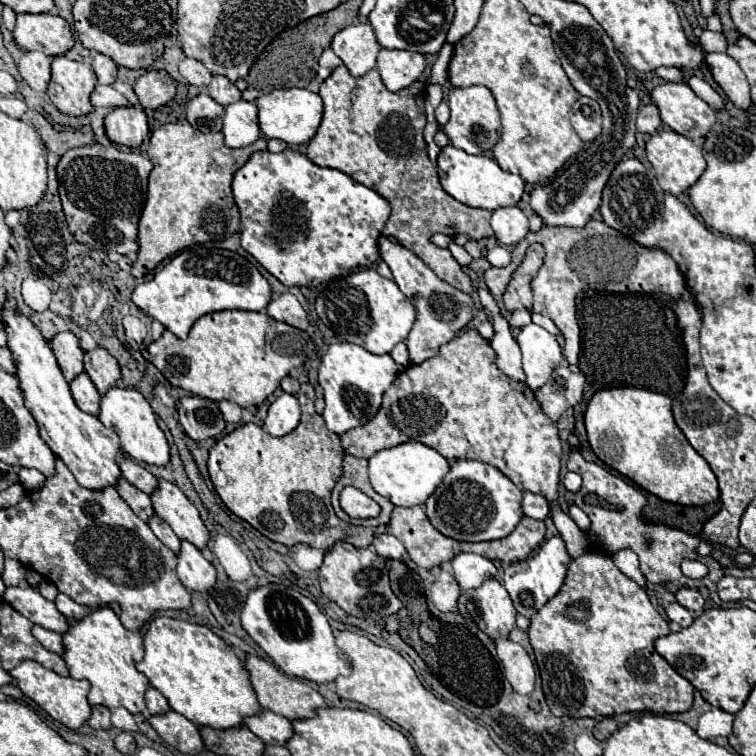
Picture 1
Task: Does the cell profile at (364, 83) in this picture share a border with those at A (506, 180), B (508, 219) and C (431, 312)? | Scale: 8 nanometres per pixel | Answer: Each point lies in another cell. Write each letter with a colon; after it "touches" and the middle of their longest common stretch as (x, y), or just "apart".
A: touches (457, 199)
B: touches (491, 224)
C: touches (432, 269)

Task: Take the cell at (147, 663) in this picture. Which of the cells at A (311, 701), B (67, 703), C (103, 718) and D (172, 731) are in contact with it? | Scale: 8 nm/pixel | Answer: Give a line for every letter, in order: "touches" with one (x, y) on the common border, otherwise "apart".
A: touches (252, 684)
B: apart
C: apart
D: touches (185, 717)

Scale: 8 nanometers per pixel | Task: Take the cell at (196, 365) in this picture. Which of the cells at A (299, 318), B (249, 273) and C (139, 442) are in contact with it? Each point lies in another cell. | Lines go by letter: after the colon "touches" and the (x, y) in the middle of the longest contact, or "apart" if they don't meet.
A: touches (285, 323)
B: touches (211, 313)
C: apart

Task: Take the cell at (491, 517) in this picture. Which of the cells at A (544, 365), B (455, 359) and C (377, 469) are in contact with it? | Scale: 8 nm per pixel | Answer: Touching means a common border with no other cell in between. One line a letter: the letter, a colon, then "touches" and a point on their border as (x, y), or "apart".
A: apart
B: touches (494, 467)
C: touches (439, 483)

